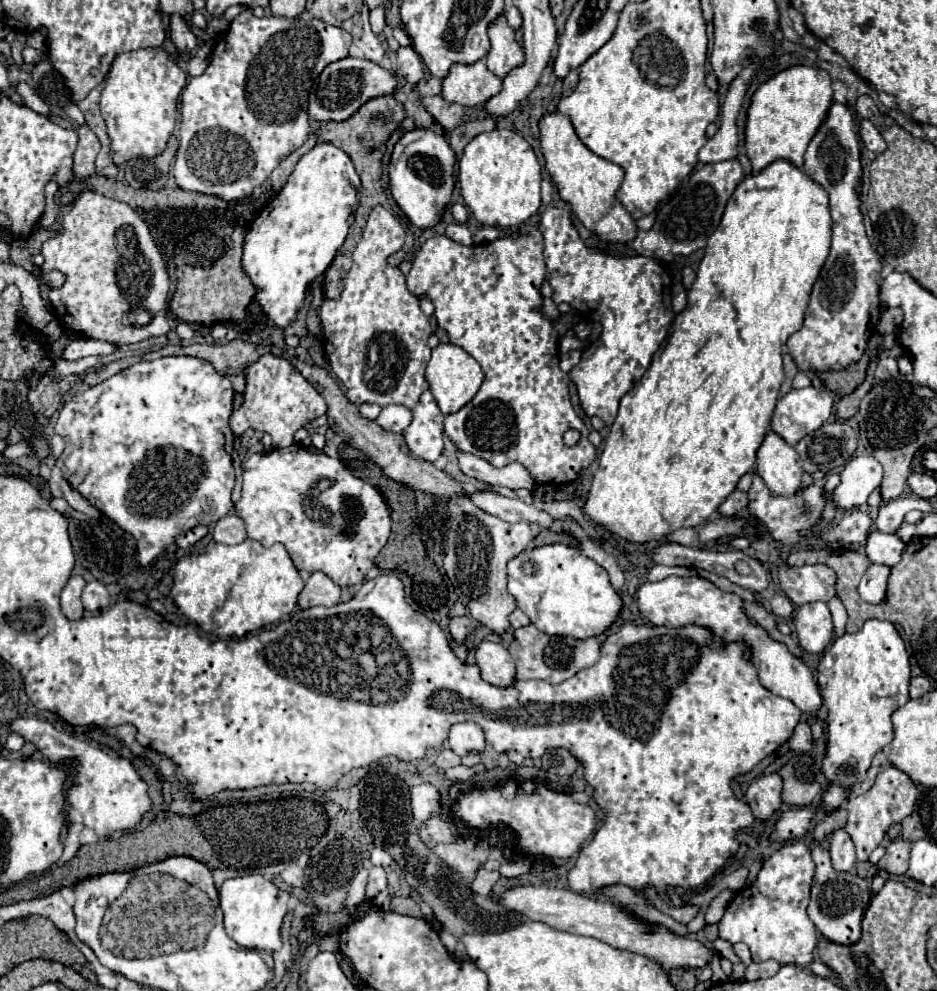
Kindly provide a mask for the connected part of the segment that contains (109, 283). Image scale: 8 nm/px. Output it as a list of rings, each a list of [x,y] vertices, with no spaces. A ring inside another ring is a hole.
[[[93,190],[81,192],[73,208],[61,218],[59,234],[43,244],[41,254],[45,262],[40,272],[57,270],[65,274],[65,284],[49,288],[47,298],[55,316],[67,328],[117,346],[129,346],[169,332],[165,316],[169,300],[167,268],[149,226],[129,204],[105,198]],[[137,308],[151,312],[147,326],[131,326],[127,322],[127,312]]]

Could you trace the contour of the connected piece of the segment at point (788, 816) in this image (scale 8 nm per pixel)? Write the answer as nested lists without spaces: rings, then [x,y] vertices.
[[[811,806],[793,808],[793,810],[783,812],[779,816],[779,820],[775,824],[775,830],[771,832],[769,840],[773,840],[773,842],[787,842],[787,840],[805,836],[805,832],[809,832],[813,828],[815,814],[817,814],[817,810],[813,810]]]

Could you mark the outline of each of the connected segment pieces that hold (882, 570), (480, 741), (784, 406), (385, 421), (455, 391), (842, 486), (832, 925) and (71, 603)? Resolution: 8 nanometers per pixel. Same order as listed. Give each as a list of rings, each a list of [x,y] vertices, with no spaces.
[[[869,566],[859,584],[861,598],[869,604],[883,604],[887,600],[889,574],[891,574],[889,566]]]
[[[463,722],[451,726],[449,732],[449,746],[459,756],[469,752],[483,752],[485,750],[485,736],[483,730],[475,722]]]
[[[813,386],[803,390],[791,390],[777,402],[773,412],[771,430],[781,434],[791,446],[803,436],[815,432],[831,416],[833,398],[825,390]]]
[[[391,404],[381,408],[381,414],[375,418],[375,422],[389,432],[403,432],[411,424],[411,410],[405,406]]]
[[[451,342],[437,344],[437,348],[431,350],[431,360],[425,370],[425,378],[431,386],[431,392],[441,408],[443,414],[453,414],[459,408],[463,408],[479,390],[483,382],[483,370],[475,358],[471,358],[461,346],[455,346]]]
[[[855,456],[841,472],[839,488],[831,492],[833,504],[843,510],[859,508],[867,502],[869,494],[879,488],[883,468],[873,456]]]
[[[815,846],[813,862],[817,864],[811,888],[811,902],[809,902],[809,918],[819,928],[819,932],[837,944],[855,944],[861,938],[861,918],[871,900],[869,884],[859,878],[855,872],[835,872],[829,860],[829,852],[823,846]]]
[[[71,576],[67,586],[61,592],[61,608],[69,620],[79,620],[85,612],[85,608],[81,604],[83,586],[85,586],[85,580],[81,576]]]

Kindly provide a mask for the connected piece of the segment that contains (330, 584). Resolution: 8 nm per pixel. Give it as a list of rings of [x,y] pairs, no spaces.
[[[313,572],[305,582],[303,592],[299,594],[299,608],[313,606],[333,606],[341,598],[341,588],[323,572]]]

